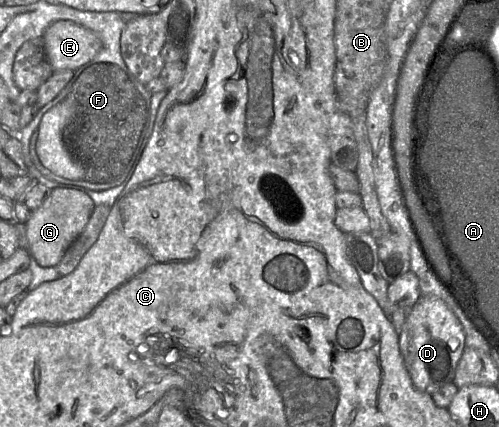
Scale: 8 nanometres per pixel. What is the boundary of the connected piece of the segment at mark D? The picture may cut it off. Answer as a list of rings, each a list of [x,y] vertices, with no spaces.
[[[420,297],[411,308],[399,334],[399,348],[413,385],[431,395],[443,385],[453,382],[465,350],[465,334],[457,317],[442,300]]]

